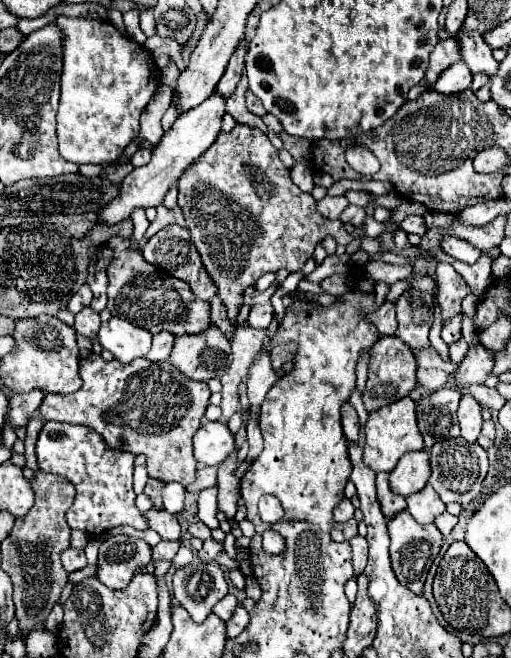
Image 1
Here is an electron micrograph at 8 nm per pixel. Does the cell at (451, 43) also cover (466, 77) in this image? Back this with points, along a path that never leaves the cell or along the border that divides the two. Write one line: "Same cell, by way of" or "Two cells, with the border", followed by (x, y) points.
Two cells, with the border (433, 89), (433, 85), (438, 81), (440, 74), (448, 66), (461, 59)

